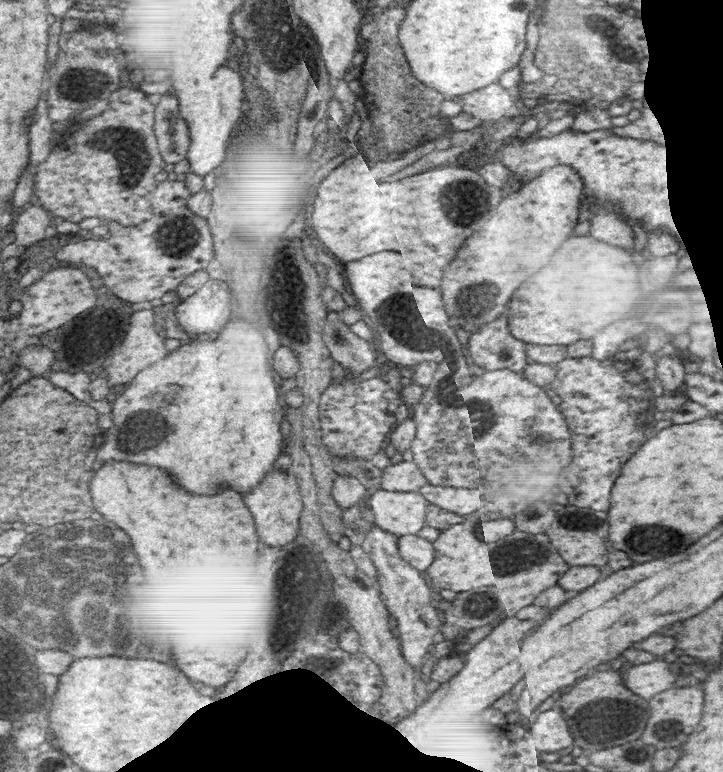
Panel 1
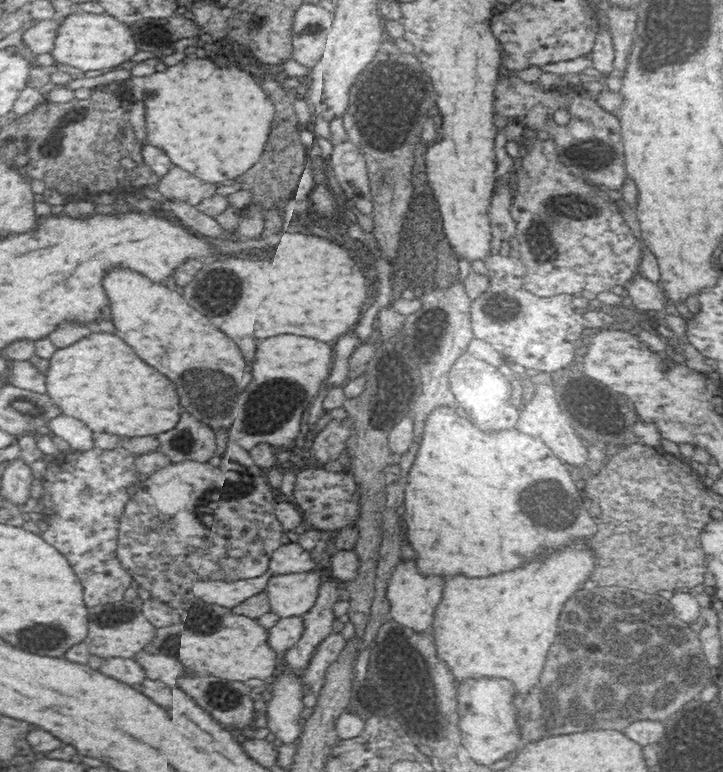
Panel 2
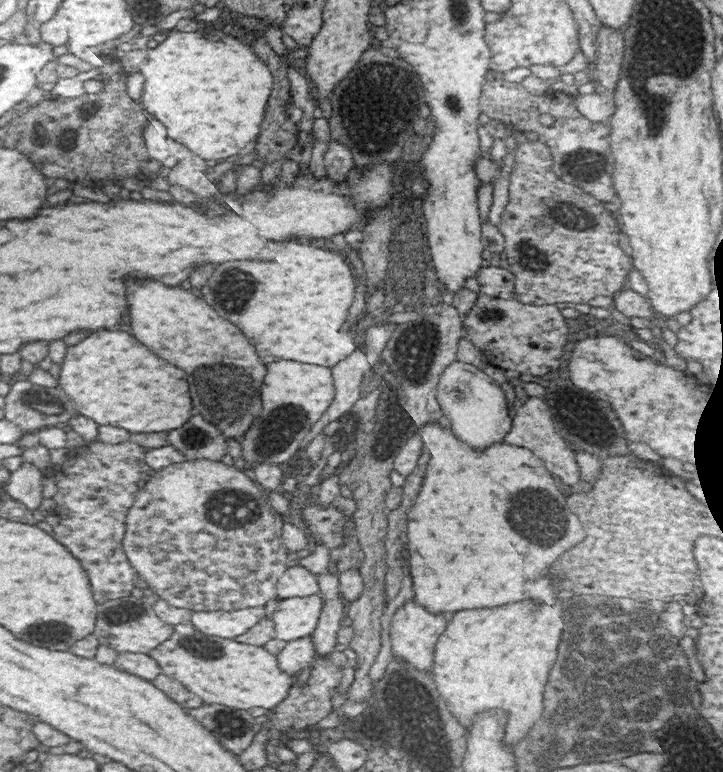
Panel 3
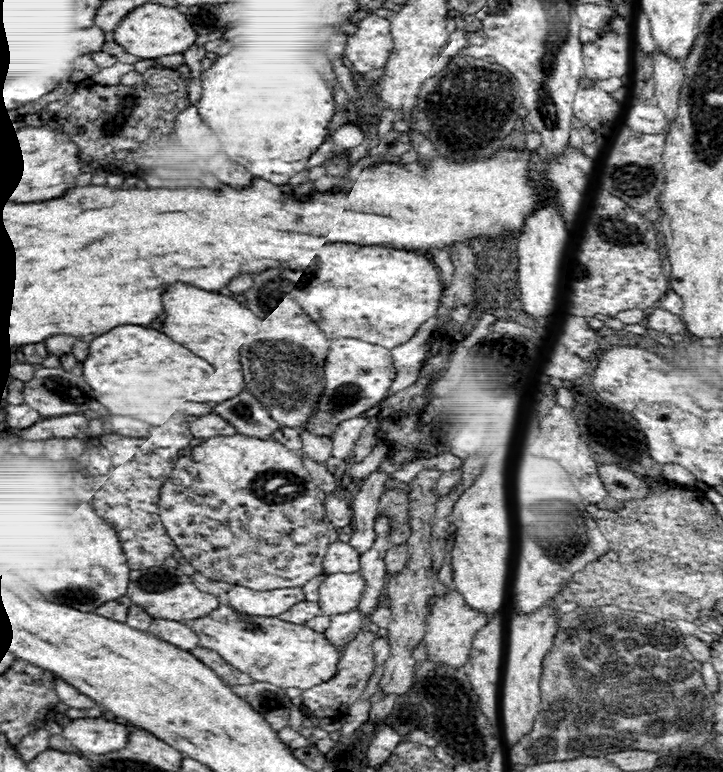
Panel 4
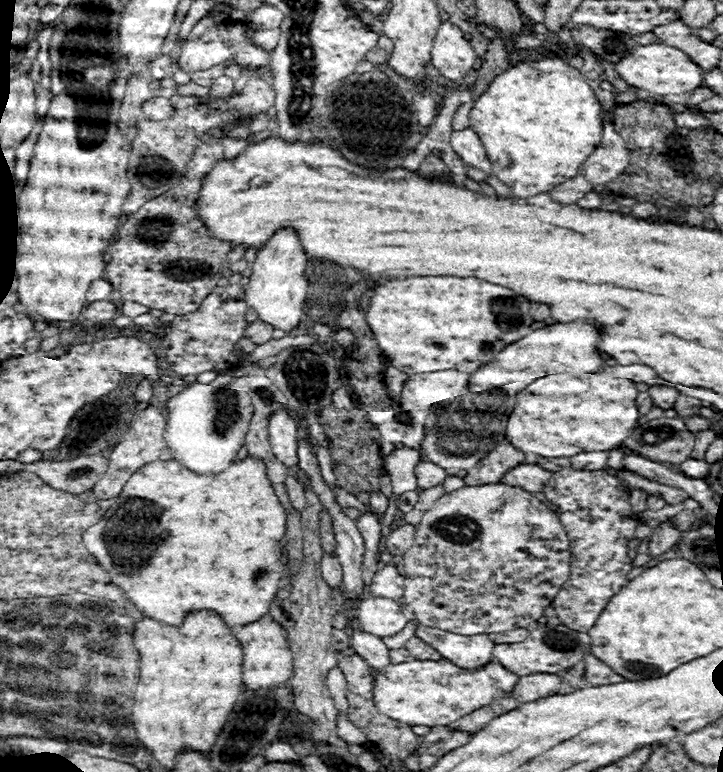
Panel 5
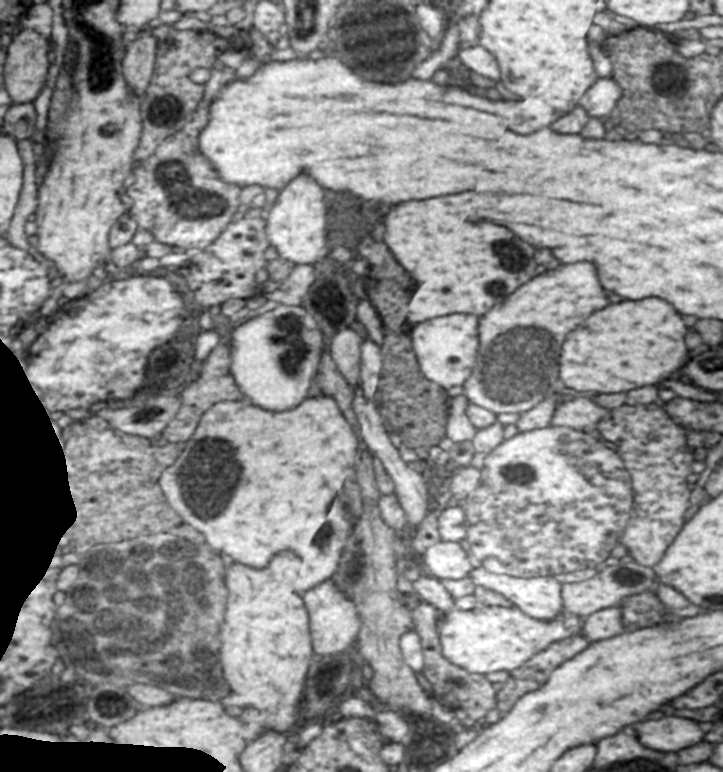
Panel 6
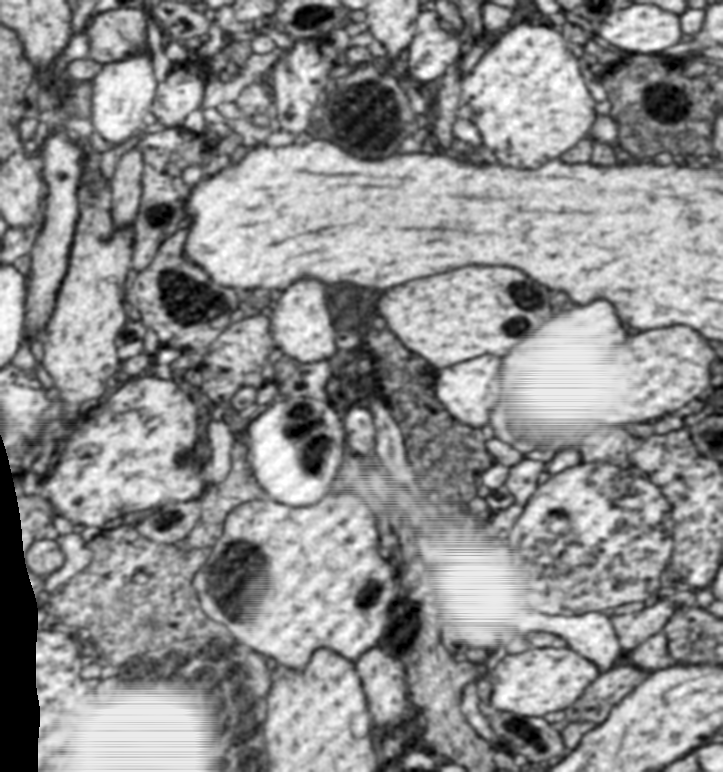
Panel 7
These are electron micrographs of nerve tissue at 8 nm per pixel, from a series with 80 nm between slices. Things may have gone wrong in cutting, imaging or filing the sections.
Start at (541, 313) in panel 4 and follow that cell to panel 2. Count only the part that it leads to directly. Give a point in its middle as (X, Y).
(449, 22)

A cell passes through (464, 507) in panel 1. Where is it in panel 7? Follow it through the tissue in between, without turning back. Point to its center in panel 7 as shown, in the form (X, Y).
(591, 636)

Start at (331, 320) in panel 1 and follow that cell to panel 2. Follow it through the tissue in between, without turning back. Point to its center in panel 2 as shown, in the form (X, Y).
(327, 445)

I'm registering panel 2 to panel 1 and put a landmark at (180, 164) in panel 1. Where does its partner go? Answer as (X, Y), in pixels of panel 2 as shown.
(493, 235)

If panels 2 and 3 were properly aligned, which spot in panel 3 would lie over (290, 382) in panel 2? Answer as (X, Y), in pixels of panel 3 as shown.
(295, 408)

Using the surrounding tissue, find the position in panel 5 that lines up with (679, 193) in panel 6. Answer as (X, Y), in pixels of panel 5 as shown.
(676, 265)

